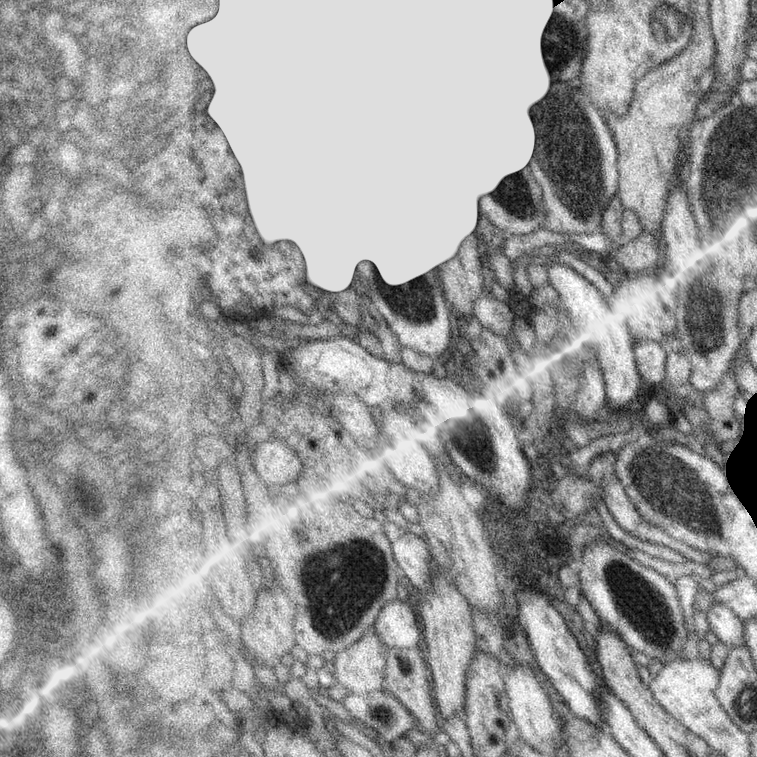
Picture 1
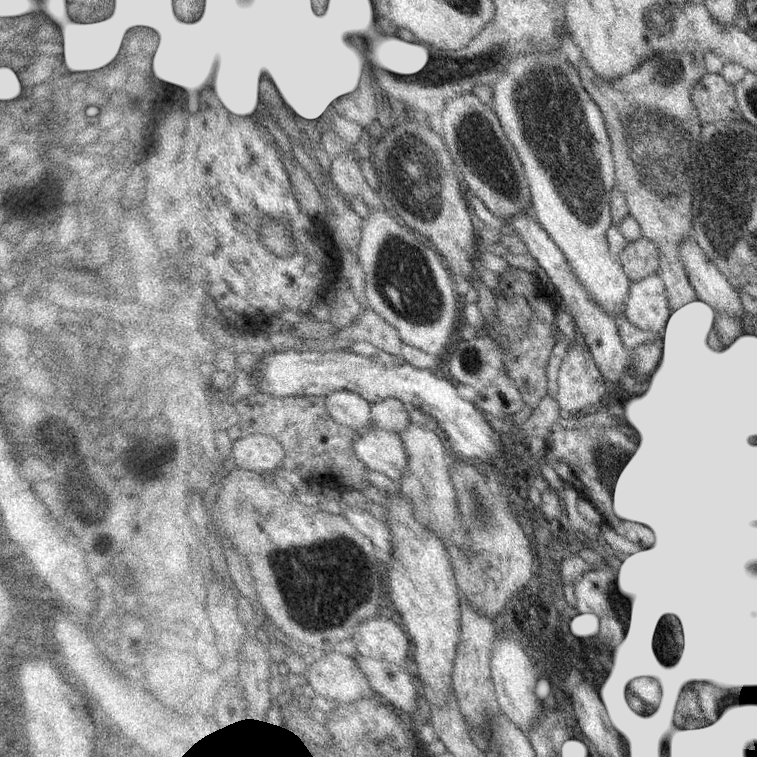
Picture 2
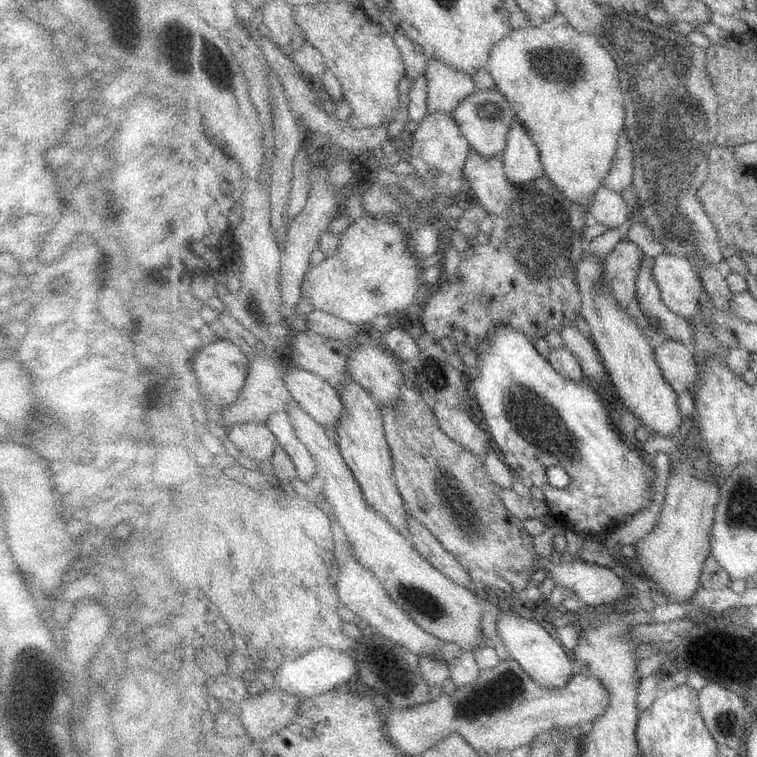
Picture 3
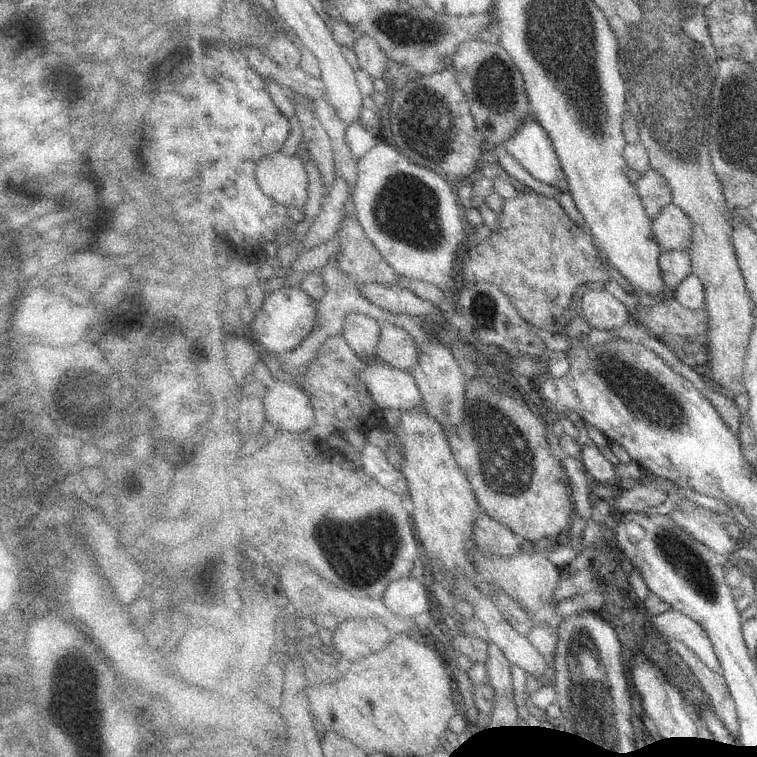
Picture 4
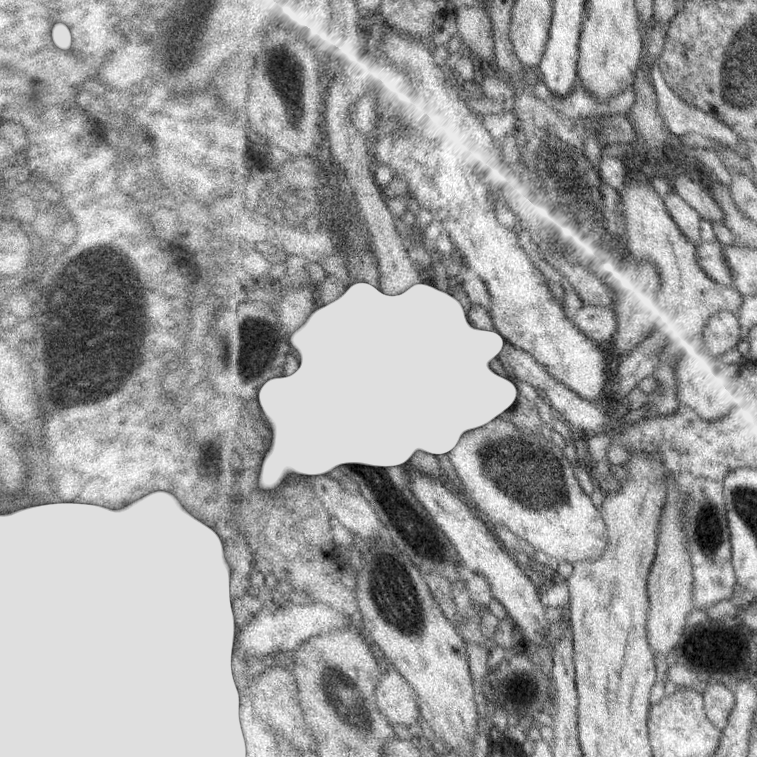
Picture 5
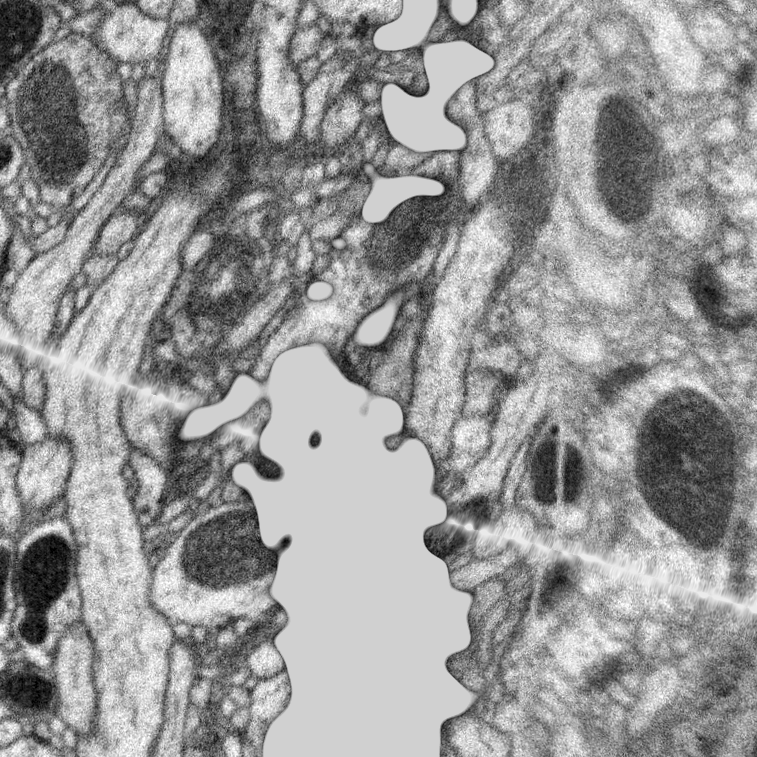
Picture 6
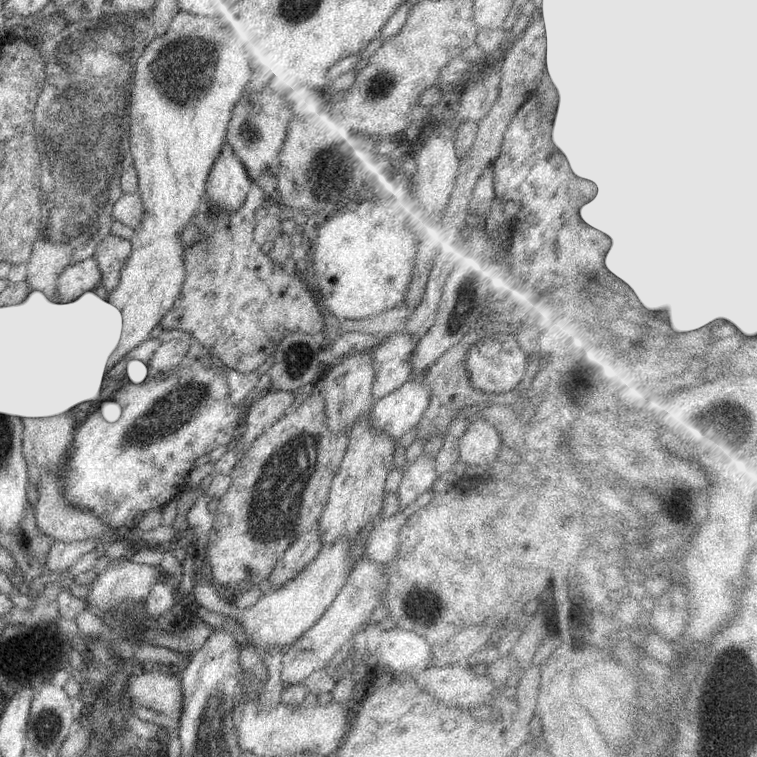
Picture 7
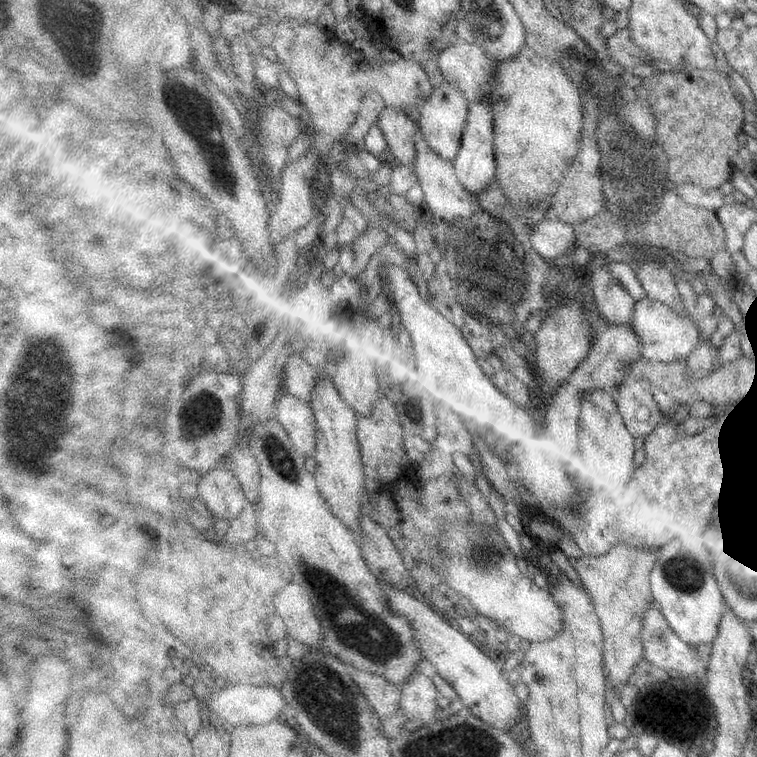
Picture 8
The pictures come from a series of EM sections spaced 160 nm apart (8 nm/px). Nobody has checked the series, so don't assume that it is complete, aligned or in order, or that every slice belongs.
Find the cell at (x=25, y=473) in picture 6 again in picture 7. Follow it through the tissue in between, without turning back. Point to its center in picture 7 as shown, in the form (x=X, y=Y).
(x=182, y=88)

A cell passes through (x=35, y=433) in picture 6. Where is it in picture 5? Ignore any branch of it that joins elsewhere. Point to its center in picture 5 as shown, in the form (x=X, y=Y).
(x=756, y=310)

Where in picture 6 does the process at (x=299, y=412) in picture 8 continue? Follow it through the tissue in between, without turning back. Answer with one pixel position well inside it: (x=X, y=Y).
(x=468, y=440)

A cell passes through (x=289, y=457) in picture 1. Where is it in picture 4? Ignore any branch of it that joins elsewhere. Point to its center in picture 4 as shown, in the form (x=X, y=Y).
(x=288, y=409)

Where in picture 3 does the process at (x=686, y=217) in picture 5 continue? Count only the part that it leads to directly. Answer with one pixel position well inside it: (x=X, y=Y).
(x=649, y=297)

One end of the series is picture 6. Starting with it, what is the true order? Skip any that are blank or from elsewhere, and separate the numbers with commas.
6, 5, 8, 3, 7, 4, 2, 1

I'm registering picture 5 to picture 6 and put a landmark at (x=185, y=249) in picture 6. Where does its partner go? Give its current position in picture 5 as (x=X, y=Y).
(x=605, y=170)

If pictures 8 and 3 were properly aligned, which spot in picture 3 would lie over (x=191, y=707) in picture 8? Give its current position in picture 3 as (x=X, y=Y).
(x=228, y=681)

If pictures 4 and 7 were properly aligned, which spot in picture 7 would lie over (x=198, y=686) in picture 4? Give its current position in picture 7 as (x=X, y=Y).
(x=604, y=714)

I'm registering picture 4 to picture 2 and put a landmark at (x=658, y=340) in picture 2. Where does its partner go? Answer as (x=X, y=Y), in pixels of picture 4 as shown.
(x=678, y=265)

